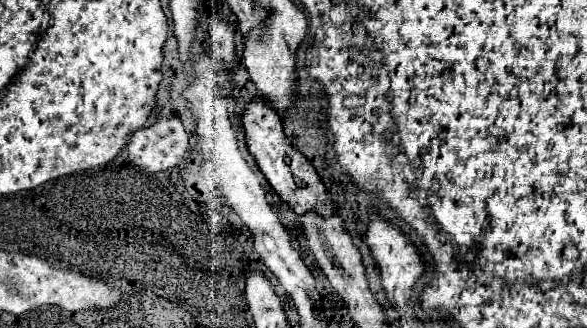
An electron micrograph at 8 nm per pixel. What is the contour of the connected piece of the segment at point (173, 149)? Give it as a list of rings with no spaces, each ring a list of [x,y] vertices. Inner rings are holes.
[[[177,117],[159,119],[155,125],[139,129],[131,135],[127,145],[129,159],[149,169],[151,173],[159,173],[165,169],[173,169],[185,155],[189,147],[187,133]]]

